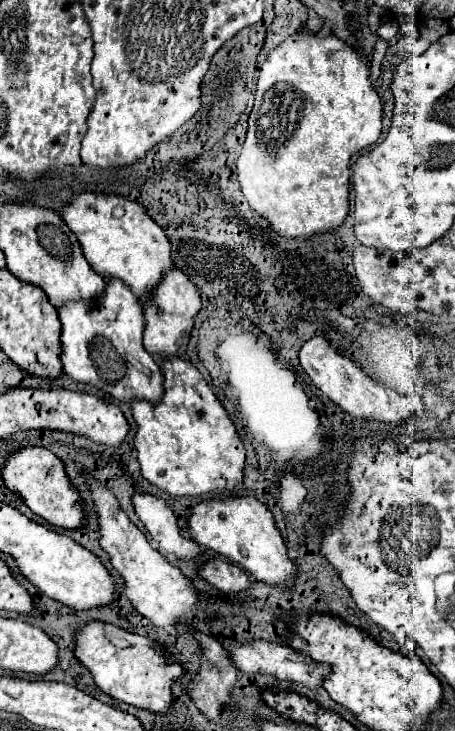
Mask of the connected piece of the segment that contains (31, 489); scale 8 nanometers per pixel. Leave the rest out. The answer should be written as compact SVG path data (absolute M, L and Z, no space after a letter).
M27 446L23 450L17 450L7 456L3 468L1 468L3 484L11 492L19 492L23 502L39 516L43 516L47 522L59 528L79 528L85 522L81 496L71 486L71 480L65 474L63 462L47 448L39 446Z

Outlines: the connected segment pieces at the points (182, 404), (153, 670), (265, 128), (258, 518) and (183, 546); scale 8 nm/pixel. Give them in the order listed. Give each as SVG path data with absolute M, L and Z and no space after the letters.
M179 356L163 358L161 372L163 372L163 398L155 404L147 400L131 402L133 418L137 422L133 444L139 452L141 476L155 484L157 488L161 488L163 492L169 492L171 496L201 496L215 490L233 490L243 480L245 448L225 408L207 386L203 374L189 360Z
M89 620L75 636L75 658L91 672L95 684L105 694L137 708L167 712L171 704L171 684L183 676L183 668L157 650L149 638L101 620Z
M301 28L291 34L287 40L283 40L265 60L261 66L261 74L257 80L257 92L255 92L255 104L249 114L249 130L247 130L247 140L243 144L243 152L237 160L237 174L239 182L243 188L245 198L249 200L249 206L255 208L263 218L267 218L273 226L275 232L287 238L309 238L317 232L323 230L333 230L345 222L345 216L349 212L349 160L353 154L359 154L359 150L365 150L373 146L381 134L381 98L377 96L373 82L371 82L371 68L369 60L353 46L349 46L345 40L337 38L335 34L321 36L317 32L303 32Z
M237 496L237 498L207 498L191 510L187 518L191 538L205 548L215 550L217 554L229 558L241 568L249 570L257 580L267 584L275 584L281 588L293 586L295 564L287 556L287 546L275 526L275 518L271 510L253 496Z
M133 492L131 496L135 514L145 524L147 532L153 536L153 540L159 544L161 552L167 556L177 558L195 558L201 554L201 548L179 534L175 514L165 504L165 500L155 498L147 492Z

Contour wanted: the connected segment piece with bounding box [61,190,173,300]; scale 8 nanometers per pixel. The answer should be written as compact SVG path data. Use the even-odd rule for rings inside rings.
M81 190L61 208L61 218L77 236L91 268L101 276L121 278L139 300L147 298L155 284L159 284L161 270L173 266L171 244L165 232L137 202L117 194Z

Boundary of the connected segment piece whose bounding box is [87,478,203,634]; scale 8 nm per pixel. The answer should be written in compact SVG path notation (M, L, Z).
M89 478L87 486L99 518L99 544L109 554L109 560L117 574L123 578L123 594L131 600L135 610L149 618L155 626L167 630L169 634L175 634L177 620L191 620L203 612L195 606L197 590L187 578L183 578L179 568L169 564L167 558L149 544L145 534L127 518L127 514L119 506L119 500L105 488L105 484Z

